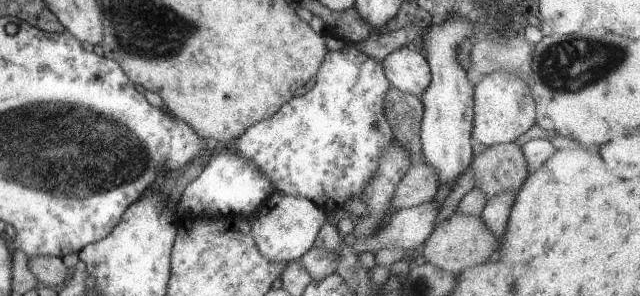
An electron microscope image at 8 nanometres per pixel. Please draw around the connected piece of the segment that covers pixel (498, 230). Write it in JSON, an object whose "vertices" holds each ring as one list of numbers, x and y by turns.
{"vertices":[[510,190,493,195,488,199,484,210,481,212,480,217,488,229,497,237,499,243,503,241,509,215,516,198,517,195]]}

